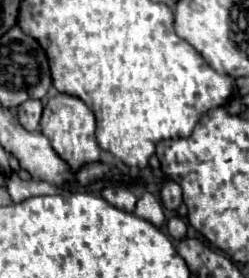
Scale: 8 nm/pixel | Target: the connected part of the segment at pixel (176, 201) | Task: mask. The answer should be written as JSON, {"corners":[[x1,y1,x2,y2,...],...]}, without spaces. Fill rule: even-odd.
{"corners":[[166,181,162,185,162,189,160,189,160,197,162,197,162,203,164,203,166,209,176,211,180,207,180,203,182,203,182,189,174,181]]}

